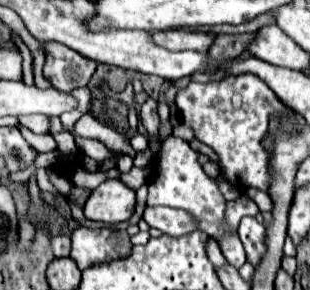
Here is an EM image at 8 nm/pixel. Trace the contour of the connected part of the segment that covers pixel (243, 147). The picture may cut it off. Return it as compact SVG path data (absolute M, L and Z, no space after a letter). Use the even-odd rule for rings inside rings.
M243 73L243 75L235 75L229 79L223 79L219 83L211 81L211 83L189 83L189 87L185 91L181 91L175 99L183 123L189 125L195 131L195 137L209 145L217 157L221 167L225 169L225 179L231 187L255 187L261 191L269 189L269 155L265 155L265 149L261 149L261 139L269 133L269 115L281 115L285 111L285 105L279 97L275 97L275 93L269 89L269 85L265 85L257 75L253 73Z

